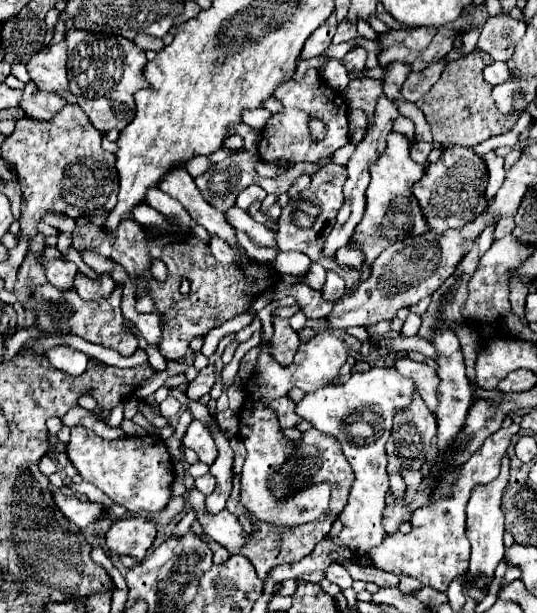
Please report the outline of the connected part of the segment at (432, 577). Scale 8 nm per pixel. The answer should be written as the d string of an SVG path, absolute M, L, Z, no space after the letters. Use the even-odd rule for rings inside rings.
M510 425L508 429L500 429L494 435L490 435L480 451L472 455L472 459L462 467L456 483L450 489L450 495L444 499L438 499L430 503L428 507L422 507L412 515L412 531L408 535L396 533L386 537L380 545L371 549L368 553L374 567L394 573L394 575L410 575L416 577L422 585L432 587L436 591L446 593L452 579L468 571L468 559L470 559L470 543L466 539L466 503L468 495L474 485L490 483L500 473L500 459L506 455L506 449L510 445L510 439L520 431L520 425Z

